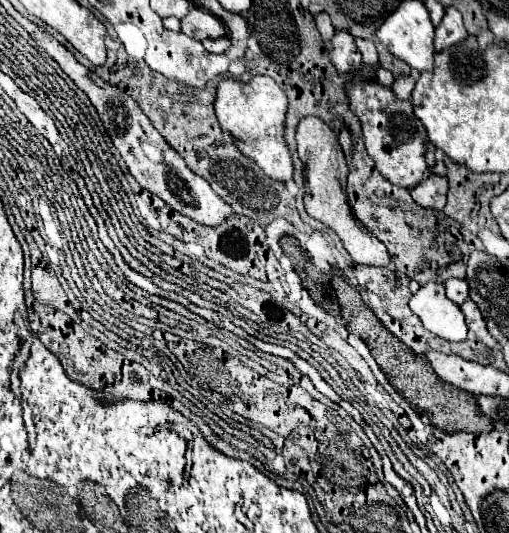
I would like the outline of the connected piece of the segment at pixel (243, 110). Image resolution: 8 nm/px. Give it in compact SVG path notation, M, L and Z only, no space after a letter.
M256 75L246 85L232 79L220 81L214 107L216 107L216 117L220 121L220 127L232 133L236 147L246 157L256 161L270 179L286 183L294 177L292 153L284 139L288 99L286 93L278 87L278 83L272 77Z

